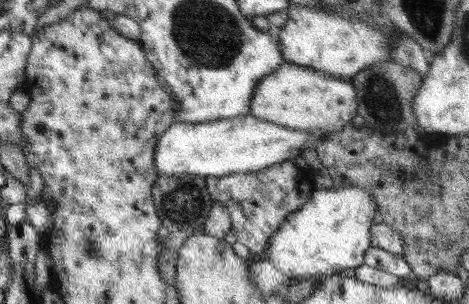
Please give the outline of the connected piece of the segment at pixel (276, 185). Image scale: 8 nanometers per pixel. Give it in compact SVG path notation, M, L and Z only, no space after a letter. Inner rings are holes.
M289 160L259 171L206 177L206 185L212 202L218 201L228 209L236 241L247 246L257 256L264 254L272 234L280 228L286 216L304 206L315 190L311 174Z

